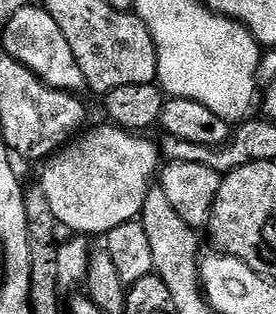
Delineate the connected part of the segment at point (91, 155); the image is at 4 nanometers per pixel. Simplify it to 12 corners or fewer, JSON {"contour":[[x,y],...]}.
{"contour":[[110,123],[47,160],[59,226],[107,235],[133,222],[157,144]]}

